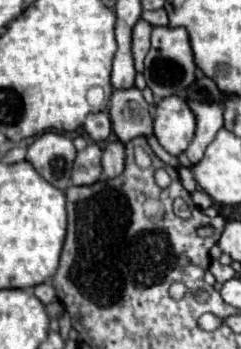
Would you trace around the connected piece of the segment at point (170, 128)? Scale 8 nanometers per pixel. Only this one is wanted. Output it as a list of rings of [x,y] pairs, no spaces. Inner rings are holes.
[[[178,96],[164,98],[156,104],[154,116],[154,136],[158,138],[160,146],[178,156],[182,154],[194,136],[194,114],[186,106],[186,102]]]

